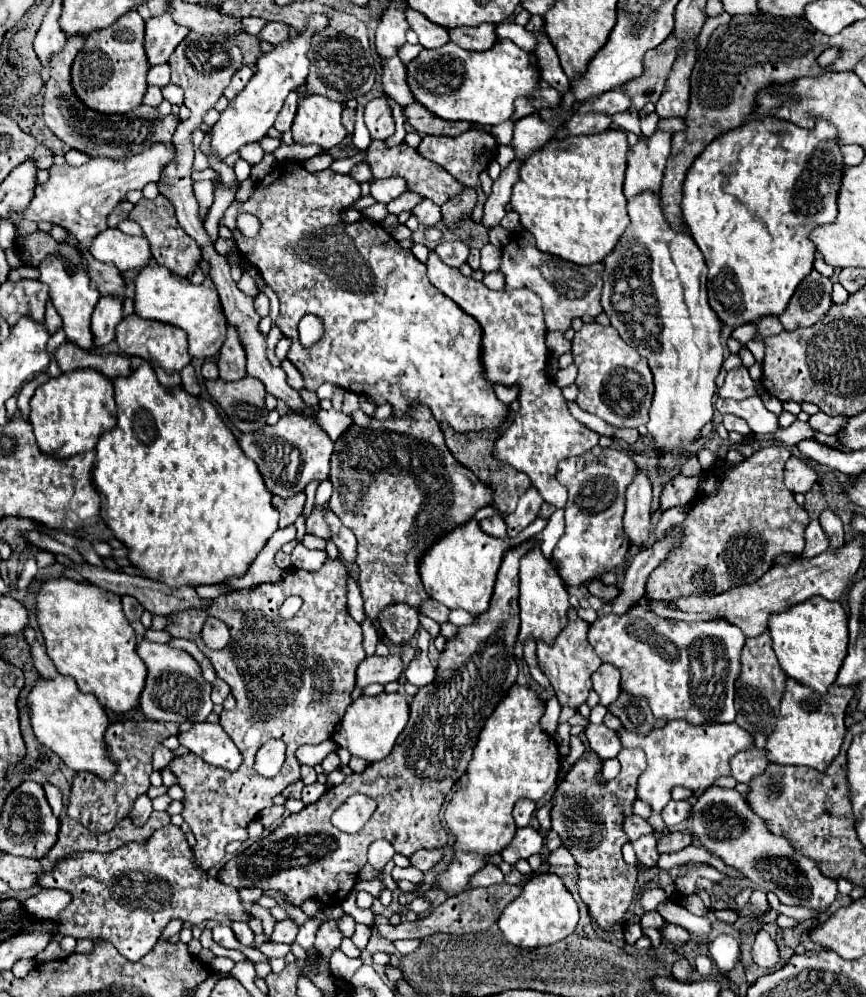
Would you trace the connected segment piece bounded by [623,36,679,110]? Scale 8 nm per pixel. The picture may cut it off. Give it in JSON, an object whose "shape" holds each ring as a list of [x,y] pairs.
{"shape":[[[669,36],[667,42],[663,42],[663,46],[657,46],[643,56],[643,68],[645,68],[643,74],[639,78],[629,80],[623,86],[623,90],[631,98],[629,110],[639,110],[647,102],[659,100],[667,74],[671,72],[671,66],[673,66],[677,46],[679,46],[679,40],[675,40],[675,36]]]}

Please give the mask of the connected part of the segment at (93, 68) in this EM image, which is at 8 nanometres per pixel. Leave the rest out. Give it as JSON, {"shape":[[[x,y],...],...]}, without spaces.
{"shape":[[[137,10],[127,12],[117,22],[113,22],[109,28],[95,30],[85,38],[83,50],[77,54],[71,78],[75,92],[87,106],[99,112],[113,112],[113,114],[125,114],[135,110],[147,90],[147,52],[145,52],[145,20],[139,16]]]}

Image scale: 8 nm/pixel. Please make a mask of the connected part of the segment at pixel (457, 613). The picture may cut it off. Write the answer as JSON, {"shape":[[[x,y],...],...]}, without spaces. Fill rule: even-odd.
{"shape":[[[453,610],[451,612],[451,622],[455,626],[471,626],[475,622],[475,616],[469,614],[469,612],[465,612],[465,610]]]}

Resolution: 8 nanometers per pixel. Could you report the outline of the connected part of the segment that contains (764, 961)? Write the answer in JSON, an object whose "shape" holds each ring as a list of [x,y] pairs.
{"shape":[[[759,930],[755,934],[755,944],[753,944],[753,960],[759,968],[775,968],[779,962],[779,950],[775,940],[769,936],[769,932]]]}

